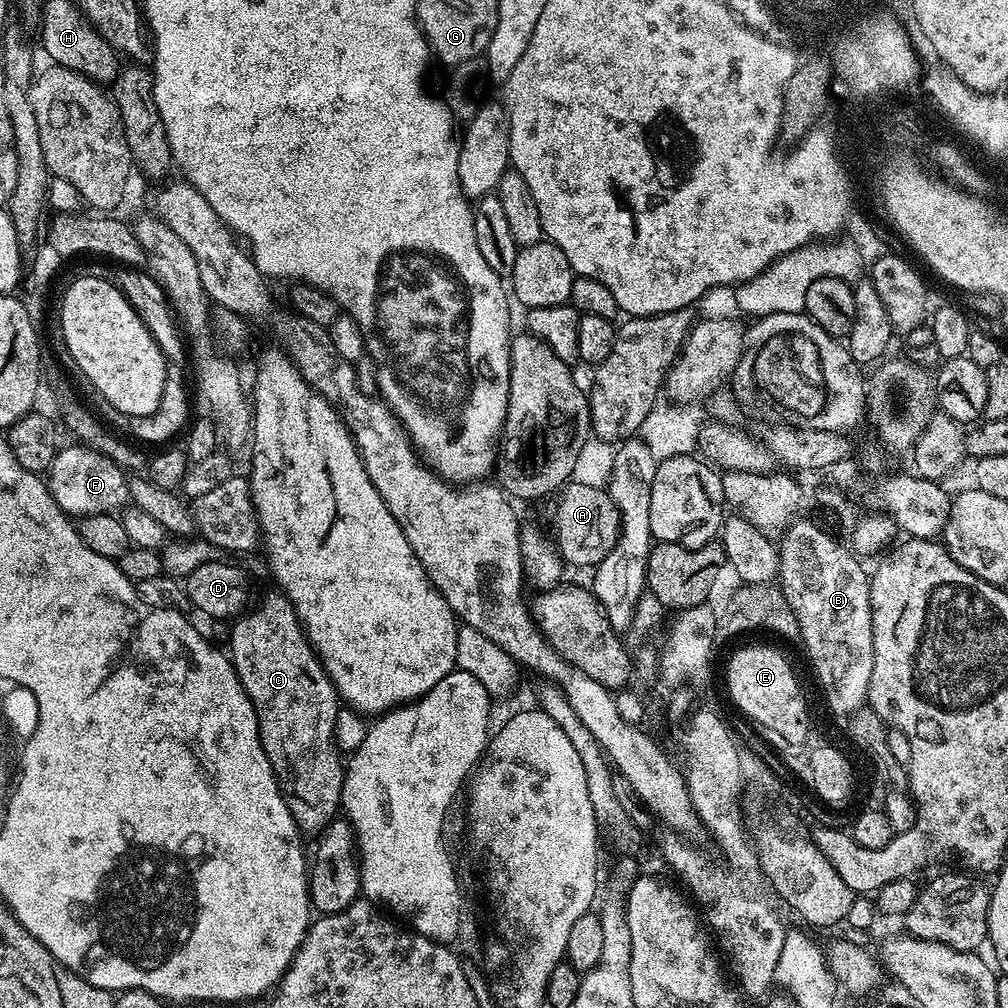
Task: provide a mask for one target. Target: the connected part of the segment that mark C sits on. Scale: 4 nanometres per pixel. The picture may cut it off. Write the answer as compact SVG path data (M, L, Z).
M273 590L261 602L260 608L237 615L234 623L236 625L228 636L227 651L230 653L232 669L238 674L244 693L248 695L256 711L262 750L266 750L266 758L270 758L270 766L284 793L286 806L301 833L319 834L337 817L342 808L340 795L346 764L342 756L340 760L342 752L336 742L336 715L342 707L336 685L328 677L323 662L308 641L303 623L296 616L294 606L283 592Z

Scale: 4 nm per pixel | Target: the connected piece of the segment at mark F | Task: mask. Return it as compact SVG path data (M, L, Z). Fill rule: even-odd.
M69 444L70 446L64 448L61 447L55 456L54 462L51 463L51 466L48 468L48 471L46 473L46 483L48 485L48 489L51 490L51 496L54 498L56 502L58 502L59 508L67 513L69 517L72 518L83 518L86 516L97 516L100 513L106 513L108 515L113 515L114 513L117 513L118 511L121 511L122 509L125 509L129 502L131 501L131 496L129 494L129 486L128 486L128 476L124 469L119 467L117 464L115 464L110 458L106 457L106 455L96 452L94 450L90 450L89 448L85 447L84 445L77 445L77 444Z

